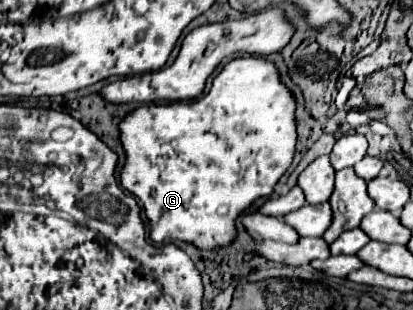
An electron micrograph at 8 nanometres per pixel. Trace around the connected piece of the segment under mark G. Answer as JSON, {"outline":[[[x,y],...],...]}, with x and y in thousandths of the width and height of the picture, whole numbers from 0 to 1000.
{"outline":[[[571,184],[562,197],[552,197],[542,210],[542,223],[518,248],[513,261],[513,287],[504,294],[504,306],[494,319],[475,319],[475,326],[441,326],[441,332],[354,332],[329,345],[324,358],[315,358],[286,403],[291,416],[291,455],[305,494],[305,519],[300,539],[291,552],[291,590],[305,616],[315,616],[324,635],[334,635],[334,648],[344,648],[349,661],[349,687],[363,706],[363,771],[373,784],[397,784],[397,777],[446,777],[446,784],[465,784],[479,803],[494,810],[523,810],[533,797],[552,797],[571,758],[571,706],[586,681],[596,681],[610,648],[630,642],[630,635],[649,635],[663,623],[668,590],[678,584],[678,571],[697,552],[712,494],[717,494],[717,319],[707,306],[707,294],[683,268],[678,255],[678,229],[668,216],[663,197],[639,190],[639,184]]]}

